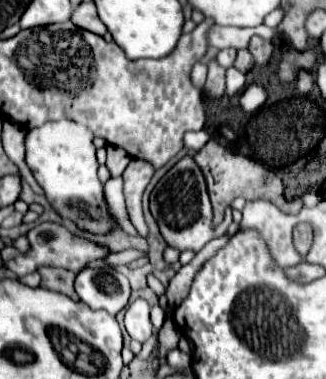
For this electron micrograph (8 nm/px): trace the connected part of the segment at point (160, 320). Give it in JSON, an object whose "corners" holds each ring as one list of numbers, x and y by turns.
{"corners":[[155,305,151,308,150,317,153,324,153,331,158,333,166,319,165,312,159,305]]}

